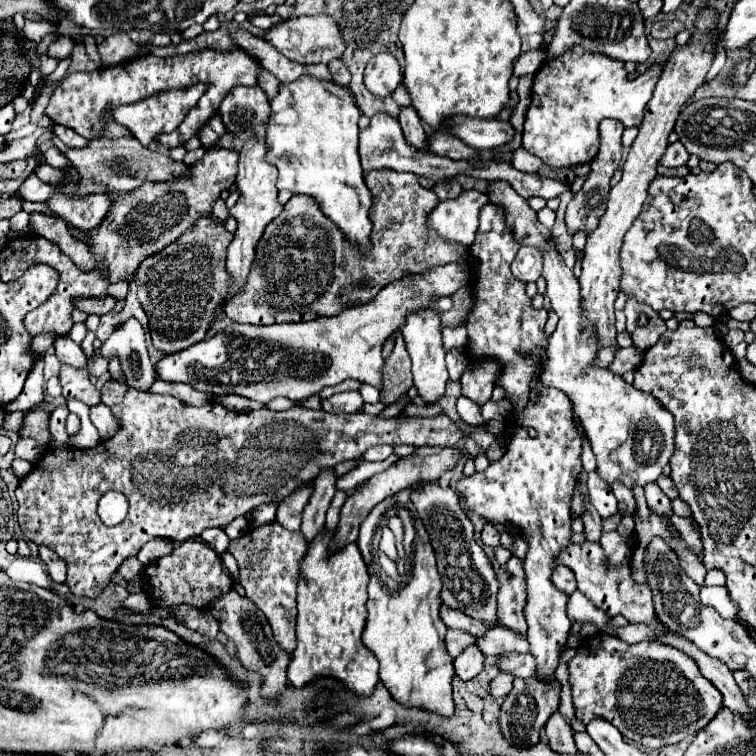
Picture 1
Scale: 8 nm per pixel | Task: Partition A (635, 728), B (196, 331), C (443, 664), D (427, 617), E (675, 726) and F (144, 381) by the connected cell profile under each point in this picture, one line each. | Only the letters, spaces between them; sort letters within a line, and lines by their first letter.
A E
B
C D
F

